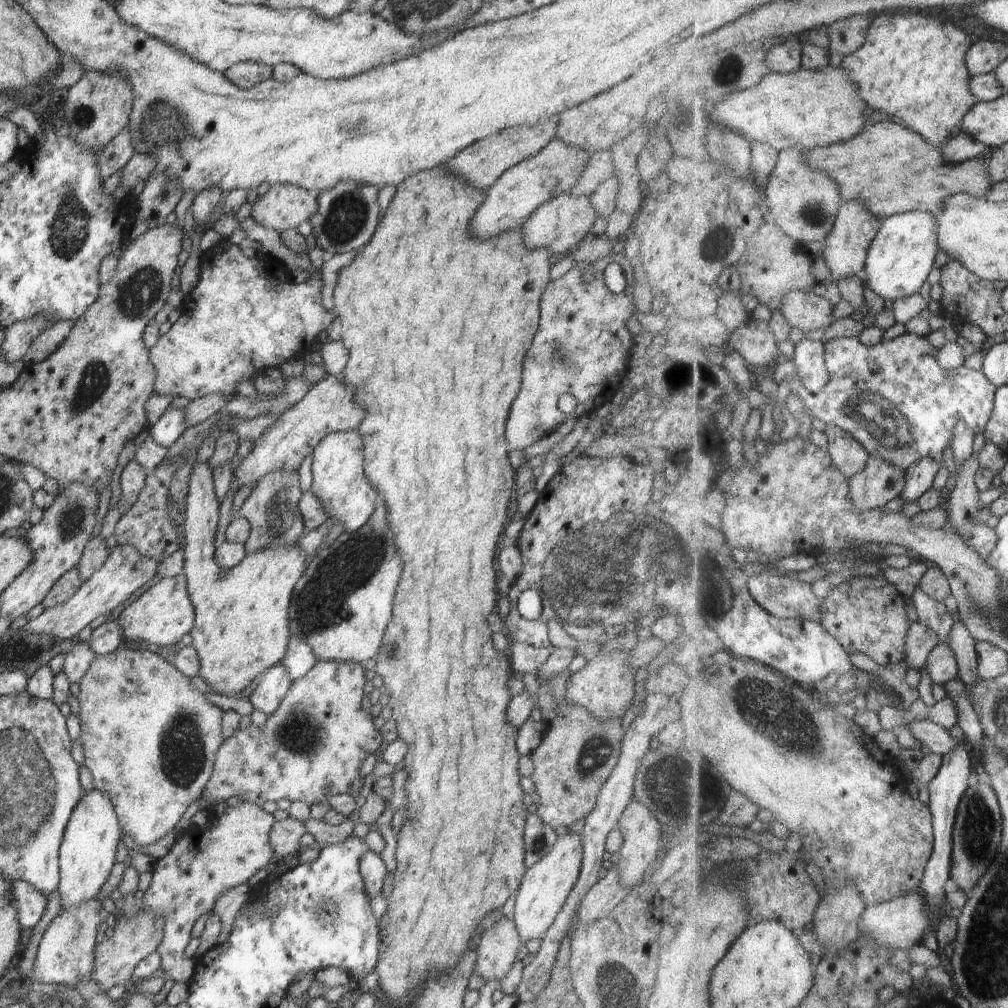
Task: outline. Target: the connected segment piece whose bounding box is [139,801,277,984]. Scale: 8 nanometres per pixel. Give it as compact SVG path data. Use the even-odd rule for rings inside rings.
M241 801L234 808L226 808L220 816L209 811L207 818L207 828L201 832L186 831L185 837L177 840L170 852L157 860L152 868L152 885L139 895L142 910L152 910L156 916L164 918L162 942L157 952L162 960L161 971L166 971L175 983L187 984L194 974L196 958L186 958L184 953L196 921L213 911L216 898L222 892L247 884L259 870L266 869L277 858L269 842L275 819L262 807Z

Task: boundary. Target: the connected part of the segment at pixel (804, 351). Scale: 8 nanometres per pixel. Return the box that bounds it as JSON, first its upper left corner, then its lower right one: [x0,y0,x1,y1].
[794,335,832,393]

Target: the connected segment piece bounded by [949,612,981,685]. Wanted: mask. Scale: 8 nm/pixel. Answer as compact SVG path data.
M961 615L955 616L955 627L949 636L952 648L957 654L959 667L961 668L960 677L968 685L976 685L981 679L978 674L978 652L976 652L976 642L974 635L968 626L961 619Z

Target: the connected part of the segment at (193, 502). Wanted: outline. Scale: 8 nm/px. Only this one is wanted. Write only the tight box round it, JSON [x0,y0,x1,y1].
[183,462,310,696]

